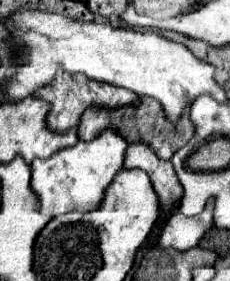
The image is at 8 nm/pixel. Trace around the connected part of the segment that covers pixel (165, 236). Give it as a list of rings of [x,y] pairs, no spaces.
[[[210,199],[206,203],[206,209],[196,217],[174,213],[162,229],[160,247],[178,249],[178,251],[188,251],[196,247],[202,235],[212,227],[212,211],[214,211],[214,199]]]

